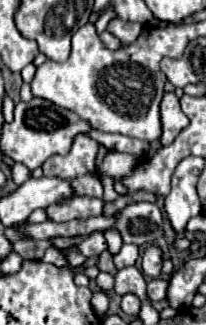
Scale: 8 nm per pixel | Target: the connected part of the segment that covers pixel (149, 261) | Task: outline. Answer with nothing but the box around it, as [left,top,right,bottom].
[142,248,162,278]

